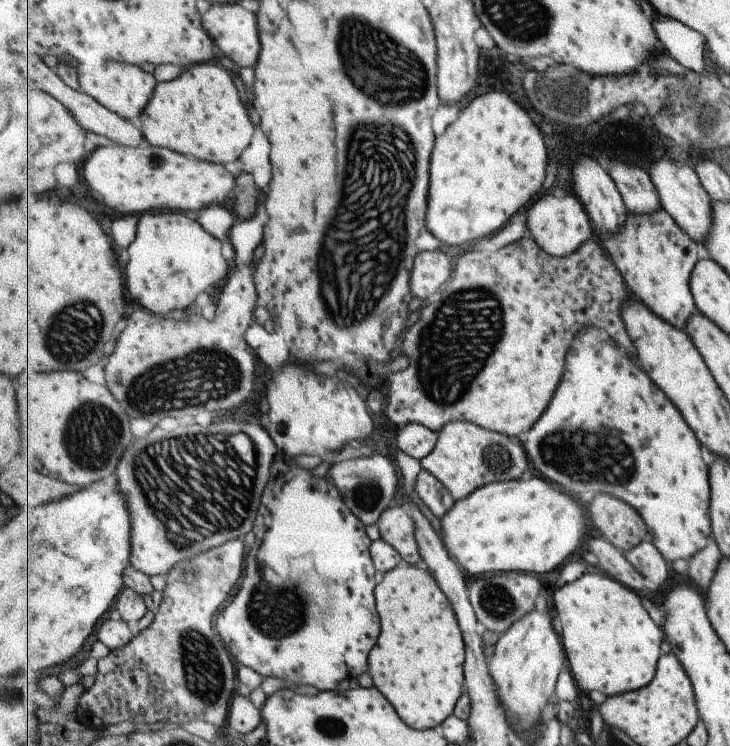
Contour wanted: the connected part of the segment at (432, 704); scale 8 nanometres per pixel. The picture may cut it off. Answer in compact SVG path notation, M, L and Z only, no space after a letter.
M401 564L396 569L380 576L376 588L376 601L380 612L382 631L377 646L369 655L373 686L391 701L400 713L400 717L411 728L417 730L432 729L442 724L455 712L457 700L463 694L466 676L463 674L463 662L466 661L467 645L463 642L460 620L449 598L440 587L436 577L429 570L419 570L415 566Z

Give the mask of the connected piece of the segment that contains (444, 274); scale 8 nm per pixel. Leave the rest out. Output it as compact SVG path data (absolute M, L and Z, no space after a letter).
M435 250L435 252L421 252L417 255L417 272L413 272L413 294L419 298L429 298L437 290L443 288L445 280L451 274L453 260L449 258L451 252Z

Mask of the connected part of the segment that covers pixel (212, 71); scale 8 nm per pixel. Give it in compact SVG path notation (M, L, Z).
M217 61L197 63L185 68L177 80L159 83L139 117L145 140L152 145L220 165L235 162L255 134L235 80Z

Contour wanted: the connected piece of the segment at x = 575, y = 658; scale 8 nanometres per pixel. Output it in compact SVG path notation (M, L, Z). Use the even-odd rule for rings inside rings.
M584 574L579 580L557 590L554 608L562 624L562 639L568 652L570 668L581 691L598 690L607 697L645 688L656 675L661 656L661 644L666 640L655 620L645 610L641 596L621 581L605 574Z

